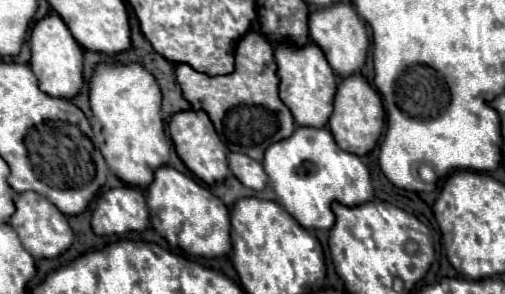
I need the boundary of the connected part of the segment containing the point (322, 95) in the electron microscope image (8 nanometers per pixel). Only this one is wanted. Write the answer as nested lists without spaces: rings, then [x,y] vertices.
[[[310,42],[308,46],[276,46],[274,58],[280,76],[280,100],[290,108],[298,126],[326,126],[332,114],[332,102],[336,94],[336,74],[328,66],[320,46]]]

